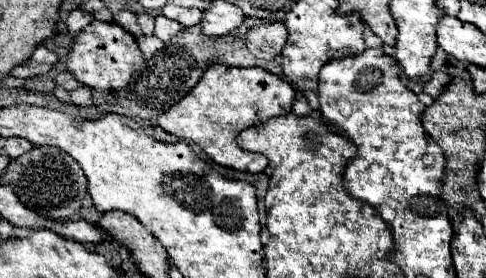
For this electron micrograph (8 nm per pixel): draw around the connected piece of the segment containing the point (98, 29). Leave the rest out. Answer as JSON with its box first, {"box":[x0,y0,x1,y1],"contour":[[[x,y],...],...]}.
{"box":[66,20,144,92],"contour":[[[94,20],[74,38],[72,46],[68,48],[66,68],[84,86],[98,92],[114,92],[114,90],[122,90],[128,84],[130,76],[136,70],[144,68],[144,58],[136,44],[136,38],[130,36],[130,32],[126,32],[114,22]]]}

